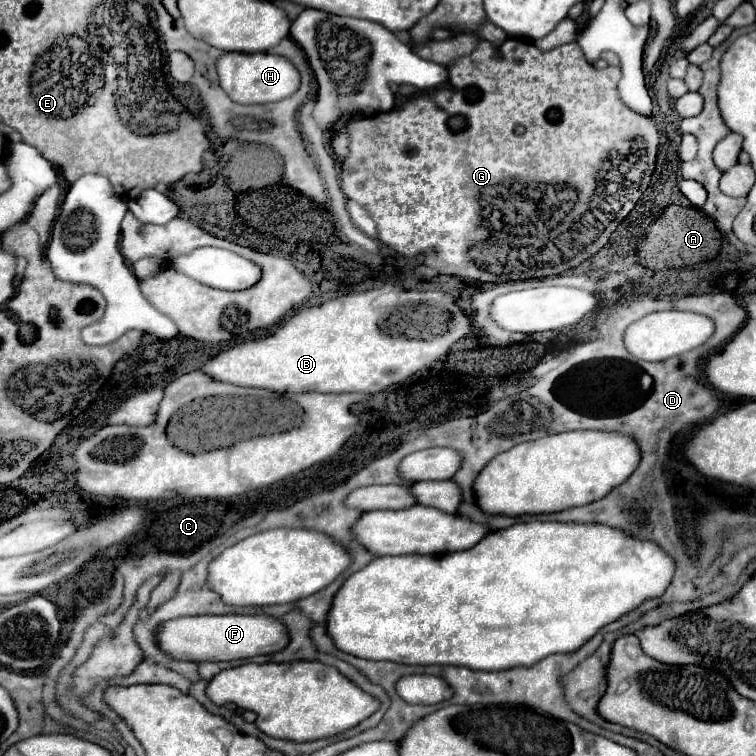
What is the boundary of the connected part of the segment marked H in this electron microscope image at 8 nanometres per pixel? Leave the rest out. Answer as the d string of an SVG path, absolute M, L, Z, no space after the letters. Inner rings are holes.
M229 52L229 54L223 54L217 60L217 72L219 72L221 88L237 104L277 102L281 98L289 98L301 86L301 74L297 72L297 68L293 68L293 64L289 64L289 60L285 60L283 56L267 54L267 52L251 52L251 54Z

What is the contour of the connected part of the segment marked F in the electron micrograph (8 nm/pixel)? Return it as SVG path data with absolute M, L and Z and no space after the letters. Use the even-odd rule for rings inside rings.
M221 614L221 616L189 616L165 622L157 632L159 646L179 660L195 662L221 662L221 660L241 660L257 654L273 654L289 644L281 620L273 616L247 616L247 614Z

